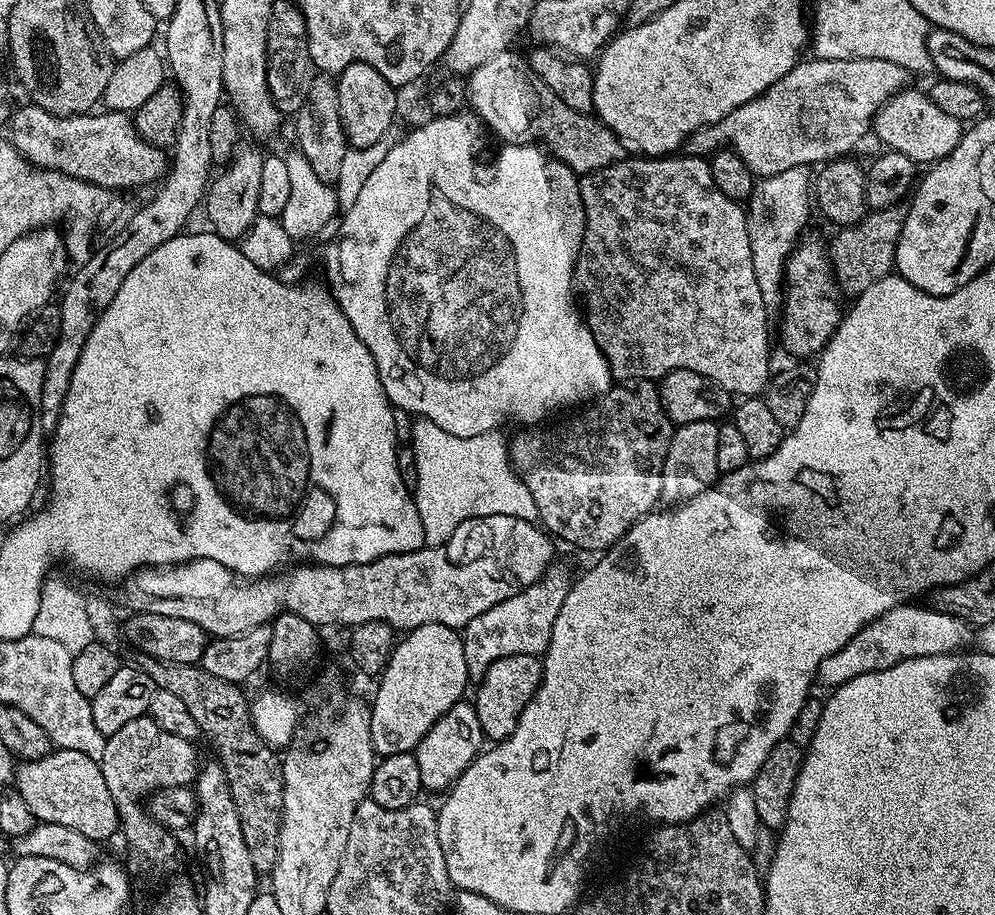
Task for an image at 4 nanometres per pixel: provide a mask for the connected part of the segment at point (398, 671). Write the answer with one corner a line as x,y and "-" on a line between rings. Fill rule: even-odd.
427,624
426,626
418,626
417,628
411,629
405,636
408,637
406,637
405,640
403,637
403,639
393,647
390,658
388,659
388,664
378,677
378,683
380,683
380,685
376,688
376,697
370,700
370,711
372,713
372,717
370,718
370,736
376,755
380,758
389,756
390,754
402,754
403,752
412,752
415,750
418,746
418,742
422,742
426,730
430,730
430,726
434,726
434,722
438,718
442,718
442,714
446,714
446,710
450,710
450,706
454,706
458,703
465,695
464,687
470,683
468,667
466,666
466,654
464,653
464,637
457,629
451,628
450,626
442,626
441,624

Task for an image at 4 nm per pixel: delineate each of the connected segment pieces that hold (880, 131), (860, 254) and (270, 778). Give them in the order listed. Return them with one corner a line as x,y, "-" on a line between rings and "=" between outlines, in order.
909,86
896,96
892,96
876,111
871,131
885,145
885,149
906,154
918,166
931,166
937,160
955,153
962,135
961,121
955,120
940,110
931,100
929,93
919,92
915,86
=
904,206
877,208
869,211
857,224
841,227
840,232
828,244
828,258
832,262
832,274
843,295
848,298
861,296
874,282
893,275
896,267
896,243
902,234
902,226
908,217
=
143,654
135,658
137,659
134,660
135,667
142,669
156,683
159,691
175,694
186,705
194,722
198,722
201,733
212,739
212,744
220,755
218,757
220,768
226,774
226,782
230,782
230,794
238,810
238,822
242,822
242,838
246,838
246,850
250,850
250,862
254,862
257,873
271,874
278,862
280,823
284,817
284,769
281,757
261,740
254,726
249,697
244,697
245,689
238,684
222,682
222,678
214,678
214,674
194,664
157,660
155,656

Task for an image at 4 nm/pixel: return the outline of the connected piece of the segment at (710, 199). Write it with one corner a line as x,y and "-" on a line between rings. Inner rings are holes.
667,154
655,158
625,158
616,164
583,173
580,181
580,206
584,221
584,241
576,259
574,288
582,301
586,323
594,334
594,342
602,350
613,377
620,382
656,382
668,372
679,368
694,371
712,380
719,387
740,398
756,398
768,387
768,316
770,310
762,300
762,291
754,276
751,262
751,240
748,233
749,217
737,201
726,198
714,186
711,163
703,156

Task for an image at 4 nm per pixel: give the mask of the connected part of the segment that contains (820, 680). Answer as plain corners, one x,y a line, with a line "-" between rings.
919,603
896,604
886,614
874,618
842,650
830,654
818,666
815,683
827,690
835,690
841,684
850,682
850,678
858,678
858,674
870,674
878,670
886,670
903,660
937,656
947,652
957,653
965,647
964,644
973,639
974,632
965,620
954,618
936,608
925,606
919,608

